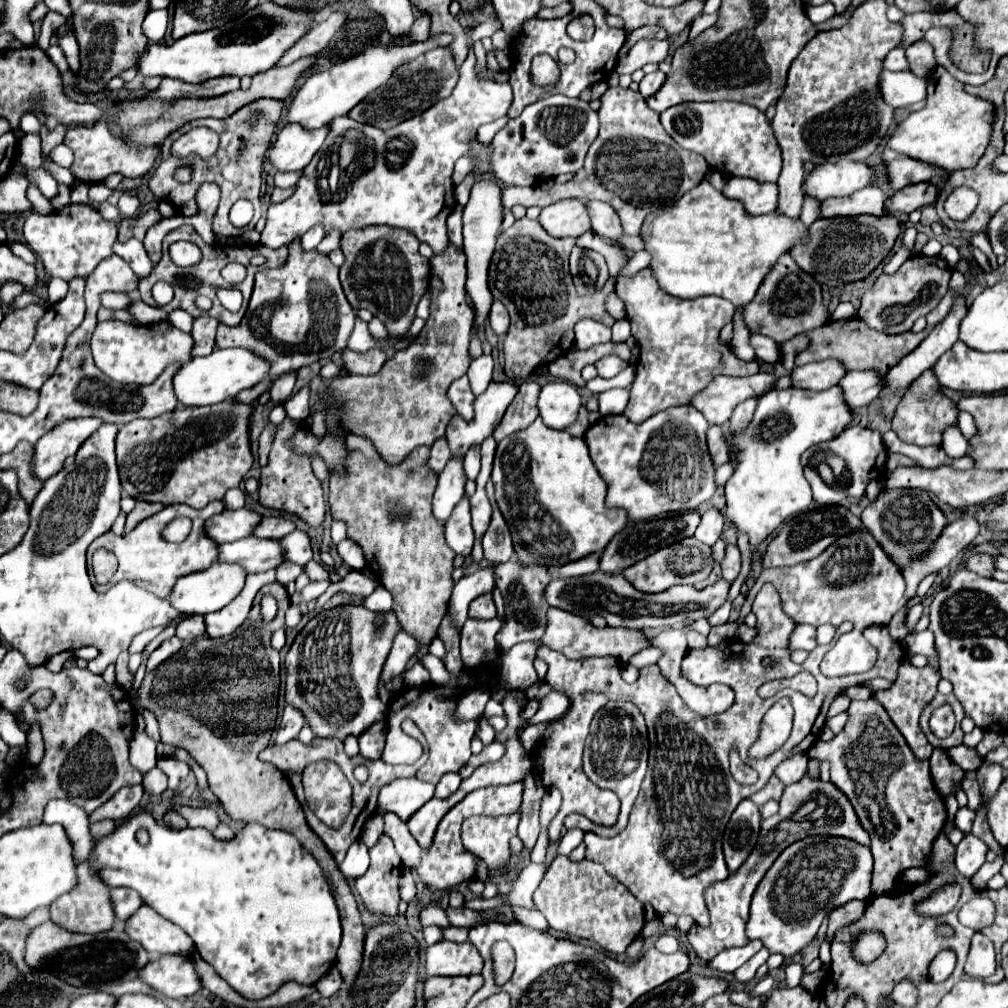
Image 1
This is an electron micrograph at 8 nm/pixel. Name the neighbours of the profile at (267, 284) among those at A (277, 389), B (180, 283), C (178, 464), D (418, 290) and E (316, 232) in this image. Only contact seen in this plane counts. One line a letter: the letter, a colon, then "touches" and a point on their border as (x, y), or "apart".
A: touches (285, 373)
B: touches (252, 289)
C: touches (243, 402)
D: touches (344, 292)
E: touches (305, 250)

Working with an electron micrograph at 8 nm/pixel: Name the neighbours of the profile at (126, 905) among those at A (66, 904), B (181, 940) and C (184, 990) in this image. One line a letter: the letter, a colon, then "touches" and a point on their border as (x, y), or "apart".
A: touches (112, 906)
B: touches (132, 914)
C: apart

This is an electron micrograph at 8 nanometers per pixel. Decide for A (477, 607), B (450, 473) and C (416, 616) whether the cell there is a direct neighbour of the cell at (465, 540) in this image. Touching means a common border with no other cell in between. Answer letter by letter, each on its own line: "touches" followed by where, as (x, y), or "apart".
A: apart
B: touches (453, 509)
C: touches (446, 542)

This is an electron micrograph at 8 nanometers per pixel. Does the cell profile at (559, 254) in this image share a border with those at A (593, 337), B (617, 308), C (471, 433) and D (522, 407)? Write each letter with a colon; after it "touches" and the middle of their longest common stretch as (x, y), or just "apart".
A: touches (588, 318)
B: touches (604, 306)
C: touches (510, 380)
D: touches (525, 379)

